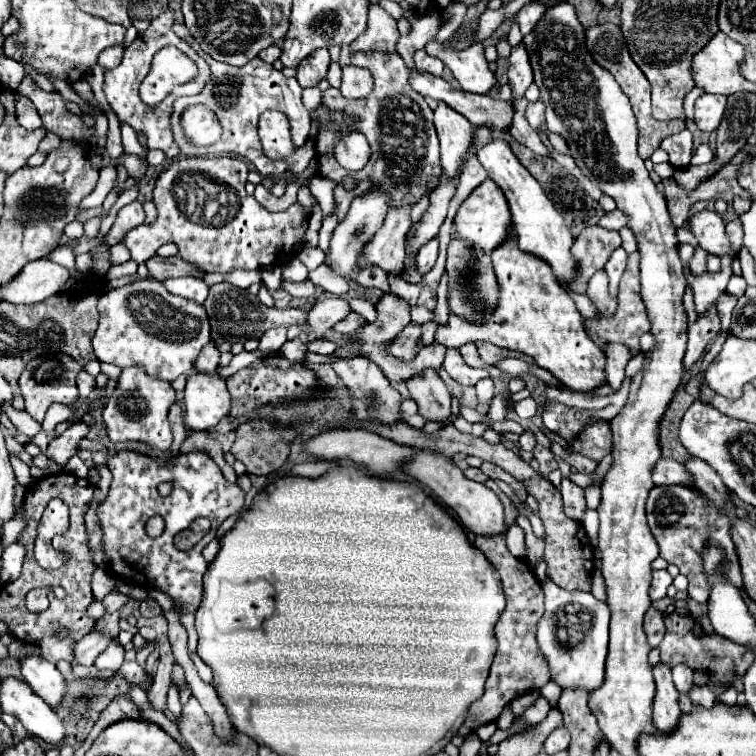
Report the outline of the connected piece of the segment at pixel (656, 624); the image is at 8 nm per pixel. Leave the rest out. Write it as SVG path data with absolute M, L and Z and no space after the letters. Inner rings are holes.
M649 609L645 613L645 635L651 647L657 647L665 635L665 625L663 625L663 615L657 609Z

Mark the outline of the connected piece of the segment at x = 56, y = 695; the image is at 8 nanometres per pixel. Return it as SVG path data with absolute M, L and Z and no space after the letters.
M27 657L21 661L25 683L39 695L51 709L57 709L65 697L65 679L53 663L43 657Z

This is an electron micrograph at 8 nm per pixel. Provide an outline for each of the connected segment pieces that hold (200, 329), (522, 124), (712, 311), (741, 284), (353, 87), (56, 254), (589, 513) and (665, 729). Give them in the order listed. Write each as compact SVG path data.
M151 277L135 279L99 297L99 327L93 337L93 349L97 361L101 363L113 363L121 369L141 365L141 369L151 377L159 377L163 381L175 381L179 375L191 373L193 361L197 359L203 345L207 345L209 341L211 341L211 331L209 331L209 319L205 307L169 293L163 283Z
M523 97L523 99L517 99L515 103L513 103L513 109L515 109L515 115L513 115L513 125L511 125L511 129L509 129L509 133L521 143L521 145L525 145L525 147L529 147L535 155L549 155L549 151L547 151L547 147L541 143L541 139L539 139L539 133L535 131L535 129L531 129L529 127L529 123L527 123L527 119L525 119L525 107L527 107L527 99Z
M711 305L703 315L697 315L695 323L689 325L689 343L683 359L687 369L701 357L707 343L713 337L717 337L717 333L719 333L719 313L717 313L717 305Z
M733 275L733 277L731 277L731 281L729 281L729 285L727 285L727 291L729 291L731 295L735 295L735 297L741 297L741 295L745 295L745 289L747 289L745 279L743 279L743 277Z
M349 65L343 67L343 81L341 81L341 95L347 99L361 99L367 97L367 93L371 93L373 89L373 81L371 81L371 73L367 69Z
M57 247L53 253L49 253L49 257L53 263L59 263L59 265L65 265L67 269L71 269L73 277L77 275L75 273L75 253L71 247Z
M586 508L586 512L582 519L582 525L589 537L589 543L592 547L598 544L599 516L596 510Z
M663 663L653 667L657 693L653 701L653 719L659 733L673 733L679 725L681 709L679 709L679 693L671 681L671 669Z

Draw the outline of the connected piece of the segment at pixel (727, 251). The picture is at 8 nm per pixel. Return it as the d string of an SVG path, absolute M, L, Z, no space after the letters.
M701 211L693 217L693 223L691 223L691 231L693 235L697 237L699 245L711 253L711 255L731 255L731 257L737 257L739 251L735 251L725 235L725 221L713 213L713 211Z

